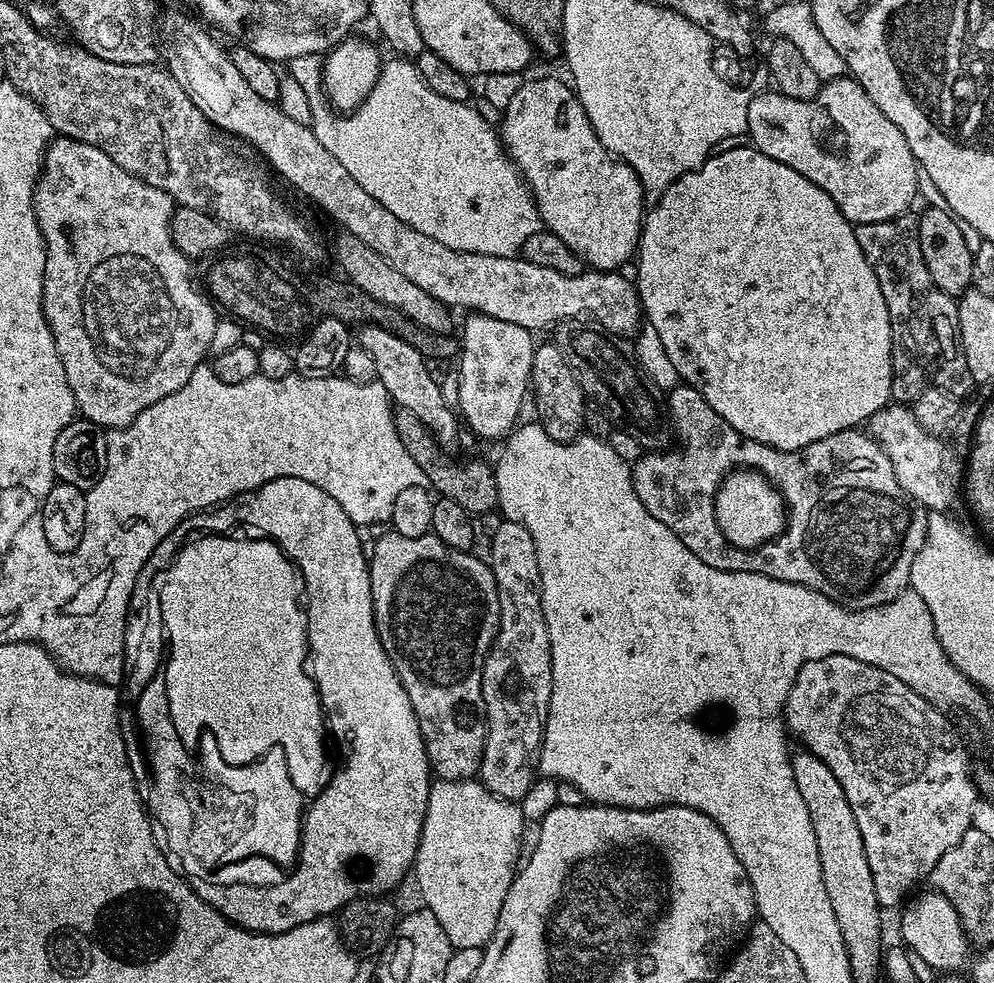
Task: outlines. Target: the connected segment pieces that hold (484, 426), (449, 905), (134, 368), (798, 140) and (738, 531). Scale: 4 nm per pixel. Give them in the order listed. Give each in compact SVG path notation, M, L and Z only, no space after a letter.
M472 314L469 317L464 324L464 340L462 336L458 348L460 373L456 376L454 404L467 431L469 428L474 435L485 436L488 440L504 438L517 427L524 395L530 392L533 333L493 316Z
M476 778L433 779L420 834L420 845L416 851L414 876L416 872L416 884L420 887L423 903L431 908L442 930L446 930L446 938L450 938L453 949L487 945L488 939L498 926L502 902L506 902L506 894L517 874L518 861L521 859L520 839L524 836L524 812L520 807L515 800L503 800L494 795Z
M57 135L44 150L40 175L36 177L36 188L32 191L32 209L44 239L46 254L44 317L52 332L56 353L66 374L66 382L76 399L79 415L104 430L130 426L130 422L134 422L136 415L146 410L146 406L154 406L154 402L174 394L174 390L181 388L190 378L190 374L194 374L194 370L205 363L204 355L209 355L218 321L213 301L201 289L200 293L192 285L192 276L188 273L189 257L183 256L172 241L168 224L172 221L174 202L162 190L150 186L145 180L132 176L125 168L118 166L118 162L102 154L102 150L72 140L68 136Z
M848 74L821 83L818 94L809 100L790 98L775 90L757 91L750 102L747 133L751 147L774 158L774 162L782 162L782 166L790 166L790 170L798 170L802 178L810 178L814 186L830 194L839 211L844 204L852 204L852 196L864 196L864 192L900 190L900 186L916 188L918 165L902 130L874 106L874 98Z
M735 469L728 473L713 497L713 504L715 506L715 520L718 522L719 529L722 530L726 540L736 548L753 551L758 545L775 539L786 527L786 505L782 495L771 481L765 479L755 469Z

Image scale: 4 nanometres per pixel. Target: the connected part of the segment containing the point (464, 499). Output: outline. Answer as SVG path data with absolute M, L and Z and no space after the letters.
M396 408L392 413L394 426L398 430L398 442L406 446L406 454L422 466L426 474L428 484L433 493L454 498L458 506L462 506L468 512L479 514L479 512L496 512L500 499L498 498L498 486L496 485L496 474L491 463L487 464L484 460L459 460L456 456L451 456L451 451L445 450L432 431L426 427L410 410Z

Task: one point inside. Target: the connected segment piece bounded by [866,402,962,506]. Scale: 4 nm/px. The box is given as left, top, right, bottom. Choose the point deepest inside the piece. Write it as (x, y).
(925, 467)

